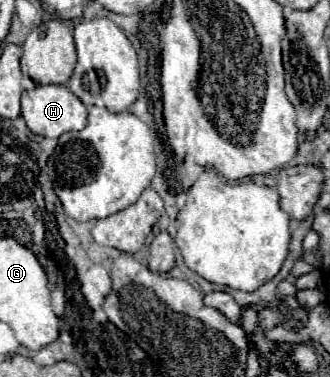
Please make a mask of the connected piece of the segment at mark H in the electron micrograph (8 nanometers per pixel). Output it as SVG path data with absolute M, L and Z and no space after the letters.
M37 85L25 91L21 95L21 115L27 127L41 137L61 137L67 131L79 131L87 125L87 107L67 85Z

